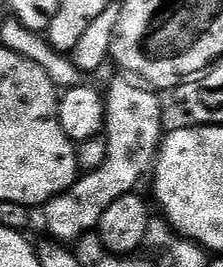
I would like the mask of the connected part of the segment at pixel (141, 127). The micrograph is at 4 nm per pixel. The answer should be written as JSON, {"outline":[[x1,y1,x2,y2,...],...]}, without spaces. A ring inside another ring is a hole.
{"outline":[[122,79,126,80,112,81,110,89,104,92,104,135,108,146,108,158,104,158,104,166,100,166,100,170,79,175,67,192,62,192,44,205,47,230,54,235,51,237,55,241,67,246,81,240,84,234,95,231,104,210,108,210,116,198,126,196,139,187,137,184,141,182,142,175,151,171,164,139,159,93,133,79]]}

